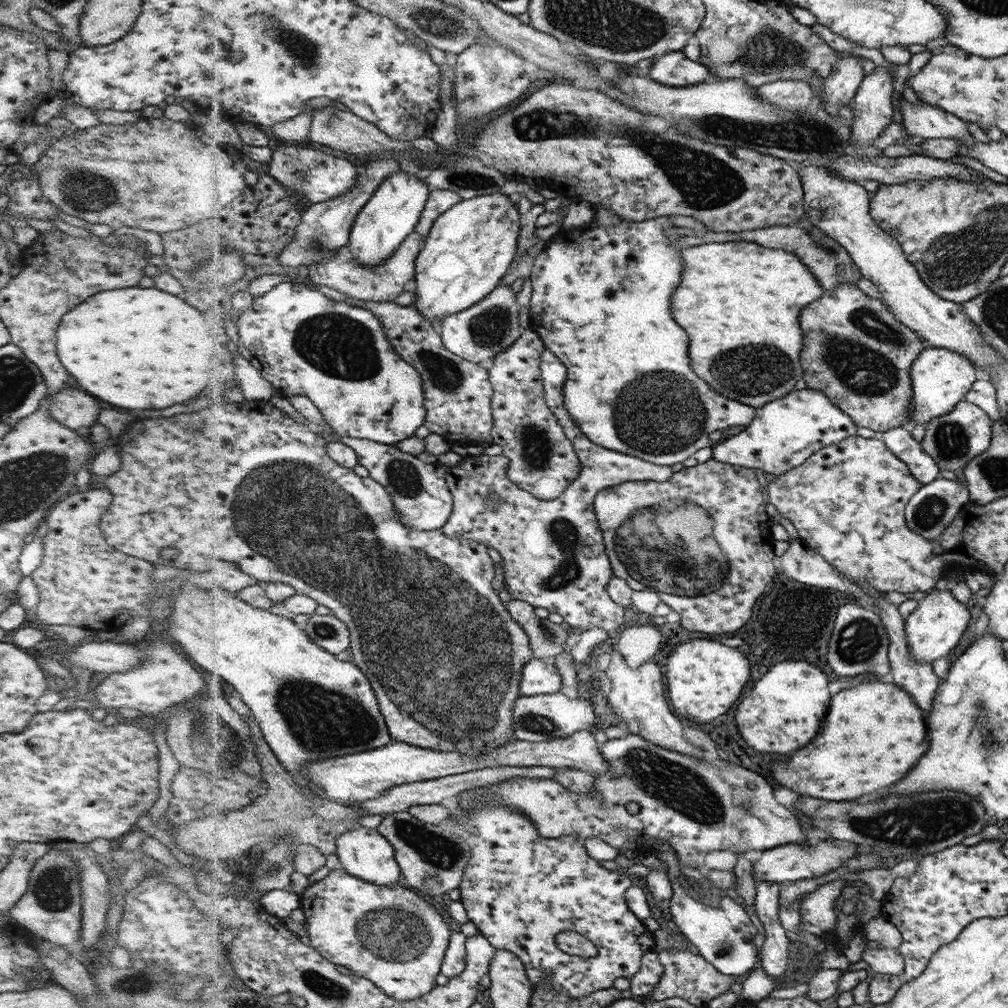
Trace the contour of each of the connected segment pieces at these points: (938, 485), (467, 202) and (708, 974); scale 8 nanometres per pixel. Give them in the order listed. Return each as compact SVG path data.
M939 477L932 482L921 486L912 500L905 506L905 521L910 530L921 534L924 538L935 541L939 539L942 531L951 524L960 510L970 502L967 481L954 481Z
M502 193L463 199L442 214L417 260L414 306L436 325L489 296L508 272L518 244L518 210Z
M670 949L660 951L659 958L665 972L653 990L654 1001L680 998L692 1003L694 1006L706 1007L713 998L726 991L730 991L730 985L738 980L736 977L722 974L713 963L687 950Z

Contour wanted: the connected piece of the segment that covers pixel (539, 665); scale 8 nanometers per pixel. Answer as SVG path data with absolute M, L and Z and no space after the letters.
M532 658L522 669L521 696L558 693L562 686L562 677L551 661Z

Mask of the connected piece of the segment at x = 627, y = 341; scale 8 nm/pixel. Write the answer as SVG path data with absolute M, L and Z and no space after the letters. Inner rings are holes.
M656 217L645 221L631 221L620 218L616 225L598 225L595 218L582 226L571 229L562 228L551 240L546 243L545 249L536 256L532 265L530 278L532 281L532 295L530 301L530 330L537 331L541 339L568 368L568 380L565 382L564 399L566 410L574 422L581 427L581 431L595 443L606 447L608 450L615 450L622 454L634 455L636 458L646 459L660 466L672 466L686 458L690 458L700 448L712 446L710 439L711 432L724 430L730 426L748 426L752 424L753 418L757 416L757 409L748 406L746 403L721 395L705 381L700 378L696 371L690 368L688 358L688 334L686 330L672 318L670 306L672 306L672 294L676 292L680 284L680 276L684 270L681 251L682 246L674 246L680 235L670 232L676 228L670 217Z

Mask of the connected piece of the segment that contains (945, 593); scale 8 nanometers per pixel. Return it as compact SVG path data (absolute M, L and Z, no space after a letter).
M932 590L905 620L905 634L909 639L910 654L916 662L931 664L942 657L946 657L956 648L958 640L962 638L962 632L966 630L970 622L968 608L958 602L948 590Z

